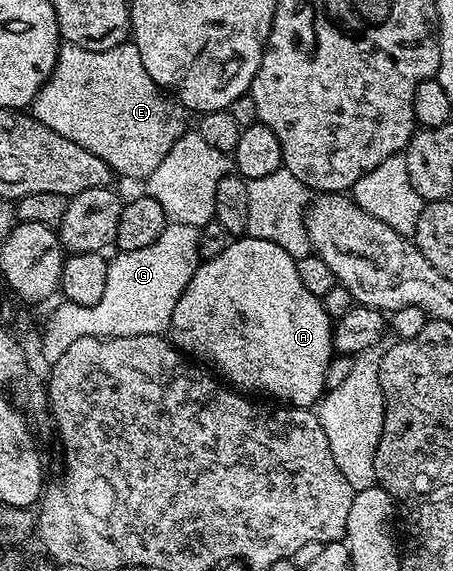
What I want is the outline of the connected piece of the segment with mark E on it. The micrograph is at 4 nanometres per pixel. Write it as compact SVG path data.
M65 43L51 75L33 100L31 113L63 139L71 139L71 143L87 147L91 155L99 155L118 178L144 179L163 163L167 151L186 132L182 110L173 109L172 104L161 86L147 75L136 45L87 51L87 47Z

